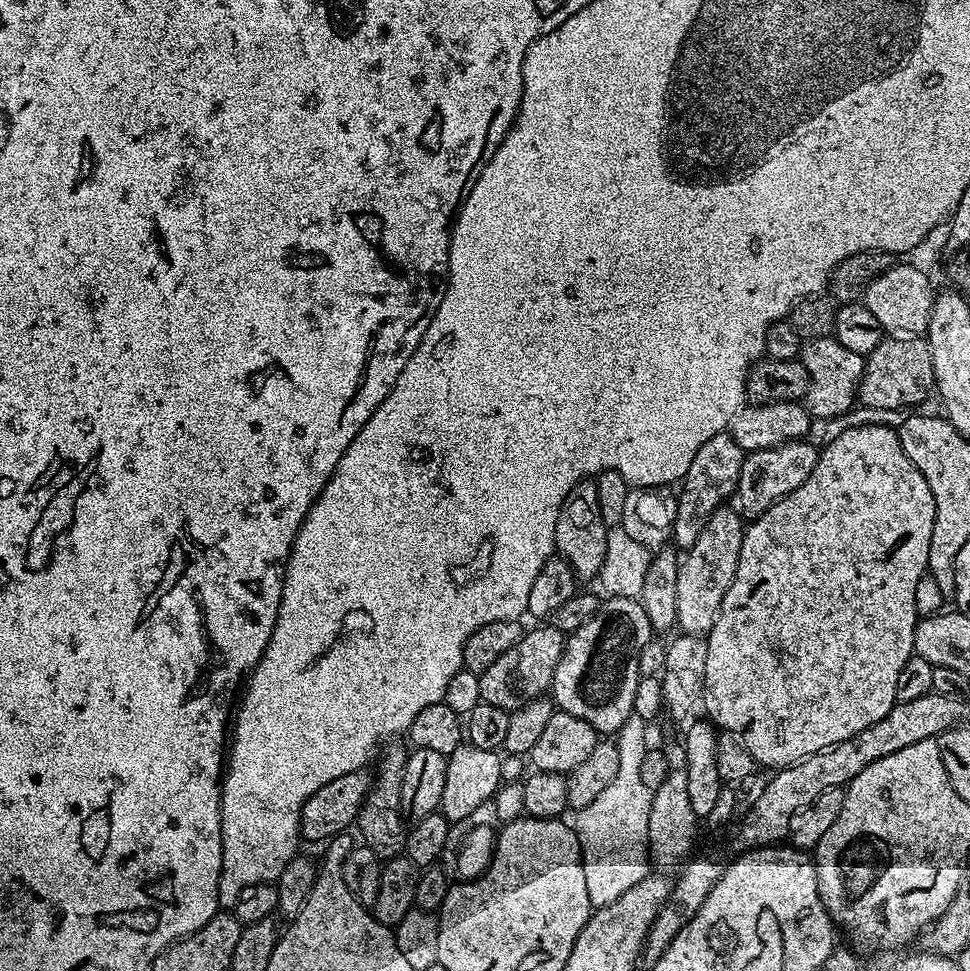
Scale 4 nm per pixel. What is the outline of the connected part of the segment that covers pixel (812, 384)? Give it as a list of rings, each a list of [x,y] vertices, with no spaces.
[[[828,335],[828,336],[820,336],[817,338],[817,340],[810,341],[809,344],[807,341],[807,343],[805,343],[803,347],[801,347],[798,359],[800,364],[806,368],[806,374],[808,375],[808,389],[806,390],[806,394],[804,395],[802,403],[804,407],[807,408],[809,416],[815,418],[817,421],[832,420],[835,418],[835,416],[840,416],[843,414],[843,412],[848,412],[851,410],[852,400],[854,404],[854,397],[857,395],[860,386],[860,375],[861,373],[864,372],[865,357],[859,356],[858,354],[854,354],[854,350],[846,350],[846,346],[842,346],[835,340],[835,338],[833,338],[831,335]]]

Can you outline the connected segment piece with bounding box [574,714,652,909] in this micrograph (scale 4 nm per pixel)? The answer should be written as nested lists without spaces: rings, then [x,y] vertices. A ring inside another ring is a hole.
[[[635,714],[622,725],[615,741],[618,750],[618,774],[614,782],[598,794],[585,808],[579,809],[580,816],[574,823],[574,831],[580,838],[580,858],[586,874],[586,894],[590,894],[593,909],[614,902],[630,886],[642,882],[650,875],[650,853],[648,831],[650,830],[650,806],[652,791],[642,783],[642,758],[650,750],[644,741],[646,722]]]

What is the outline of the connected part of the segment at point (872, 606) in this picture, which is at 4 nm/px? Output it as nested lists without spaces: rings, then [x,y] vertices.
[[[856,424],[853,428],[848,428],[845,432],[838,433],[825,448],[821,447],[816,457],[816,464],[810,470],[808,477],[793,492],[786,494],[778,502],[774,502],[757,520],[751,521],[745,527],[742,550],[738,554],[738,570],[734,574],[734,582],[730,582],[730,588],[726,590],[726,594],[722,598],[722,604],[714,618],[714,624],[706,634],[708,645],[706,646],[706,672],[704,674],[702,708],[704,704],[705,710],[708,711],[706,713],[707,719],[720,732],[730,733],[752,755],[752,759],[756,761],[757,765],[764,767],[765,764],[766,767],[772,768],[771,770],[779,770],[788,768],[794,762],[798,762],[810,754],[818,754],[818,750],[826,750],[826,746],[834,746],[834,742],[846,742],[846,738],[854,738],[854,734],[858,734],[858,730],[866,730],[866,726],[874,726],[874,722],[886,718],[886,714],[890,714],[890,710],[898,702],[896,698],[898,673],[902,670],[902,666],[906,666],[906,662],[914,654],[913,632],[916,629],[916,621],[918,619],[916,603],[914,602],[914,589],[928,572],[930,534],[933,530],[934,494],[930,494],[930,486],[923,474],[910,462],[910,458],[906,458],[906,454],[902,450],[899,431],[895,427],[887,428],[884,424]]]

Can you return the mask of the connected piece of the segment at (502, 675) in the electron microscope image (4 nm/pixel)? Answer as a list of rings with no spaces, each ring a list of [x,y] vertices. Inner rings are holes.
[[[550,622],[545,623],[545,628],[525,631],[517,644],[494,658],[494,662],[490,662],[490,666],[479,673],[481,701],[490,706],[511,710],[521,708],[529,700],[543,697],[549,691],[565,639],[565,633],[558,631]]]

